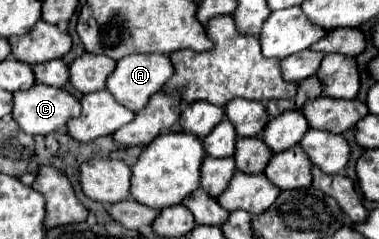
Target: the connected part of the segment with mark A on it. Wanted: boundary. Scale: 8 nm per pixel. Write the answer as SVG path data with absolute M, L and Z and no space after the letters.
M150 53L150 55L128 55L124 59L118 61L114 73L108 77L106 89L110 89L110 93L116 97L118 103L122 103L124 107L128 107L130 111L140 111L142 107L146 107L148 99L162 91L164 83L174 75L174 67L170 61L170 55L162 55L162 53Z

